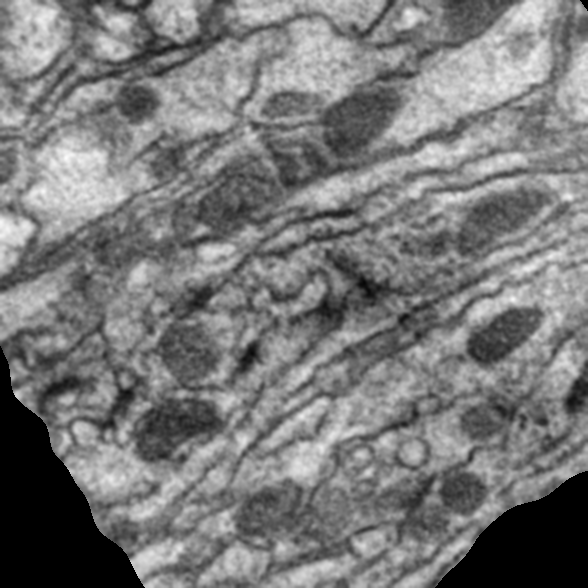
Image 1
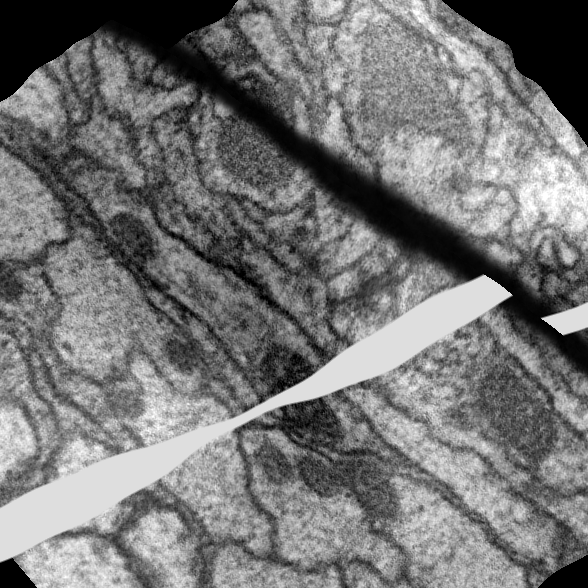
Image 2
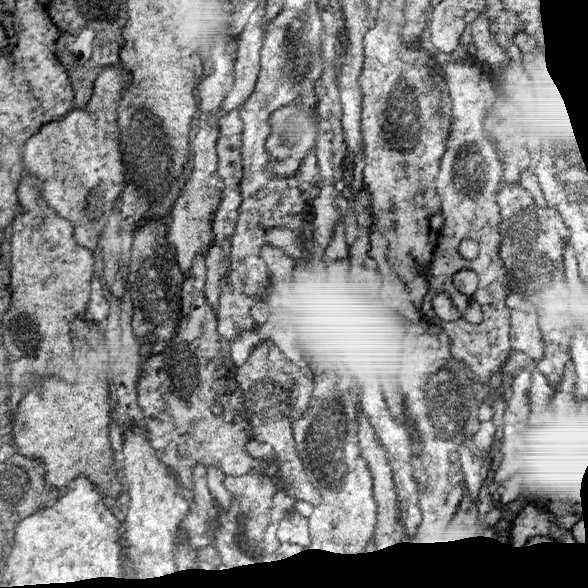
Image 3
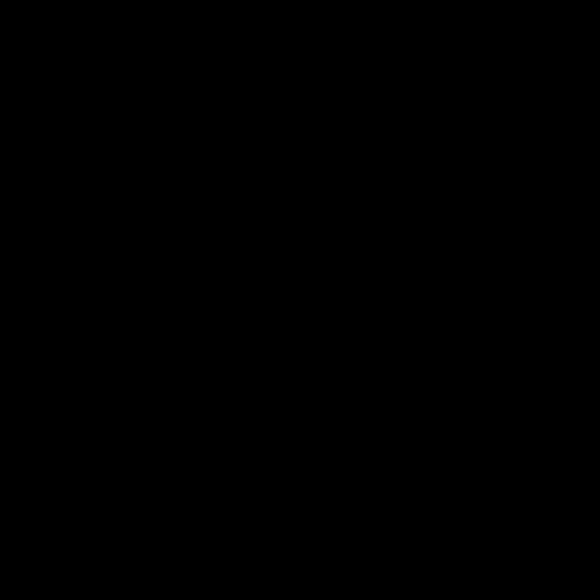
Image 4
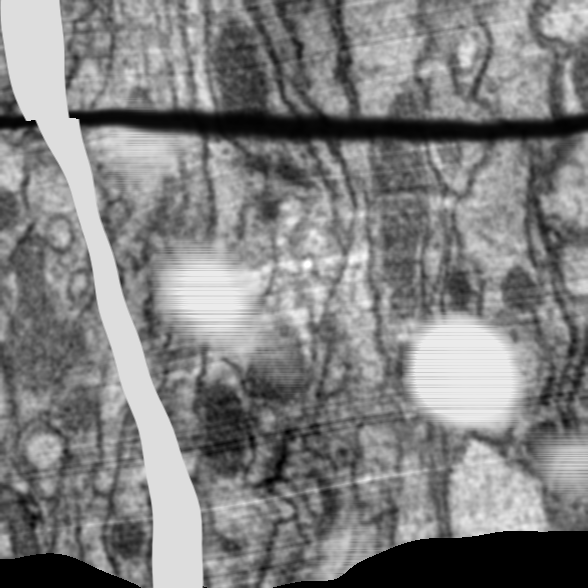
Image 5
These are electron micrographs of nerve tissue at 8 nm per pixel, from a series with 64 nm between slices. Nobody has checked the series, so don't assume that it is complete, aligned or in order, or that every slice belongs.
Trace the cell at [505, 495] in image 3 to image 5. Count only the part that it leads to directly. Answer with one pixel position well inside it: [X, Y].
[20, 484]

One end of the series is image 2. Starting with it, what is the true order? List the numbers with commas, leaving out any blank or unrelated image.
2, 5, 1, 3

